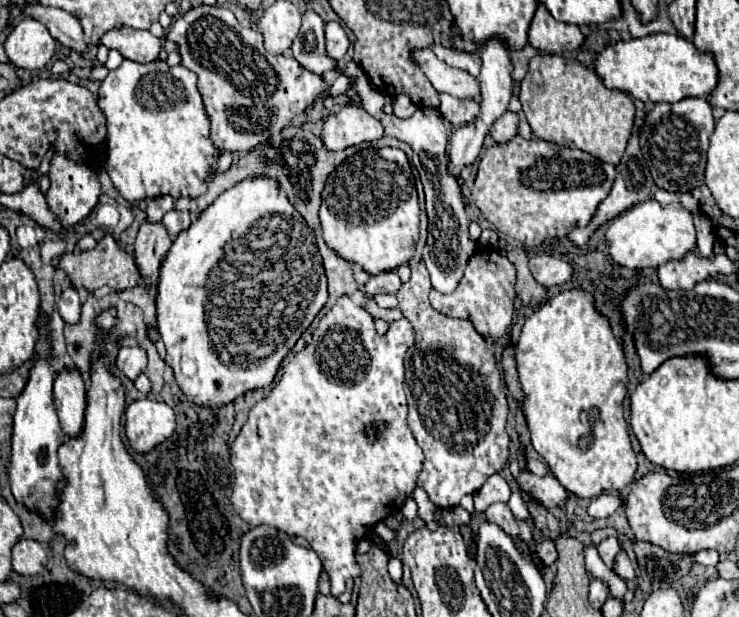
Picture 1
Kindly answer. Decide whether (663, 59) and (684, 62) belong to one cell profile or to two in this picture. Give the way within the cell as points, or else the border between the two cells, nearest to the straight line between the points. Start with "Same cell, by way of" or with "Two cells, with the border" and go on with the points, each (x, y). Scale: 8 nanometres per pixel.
Same cell, by way of (673, 58)

